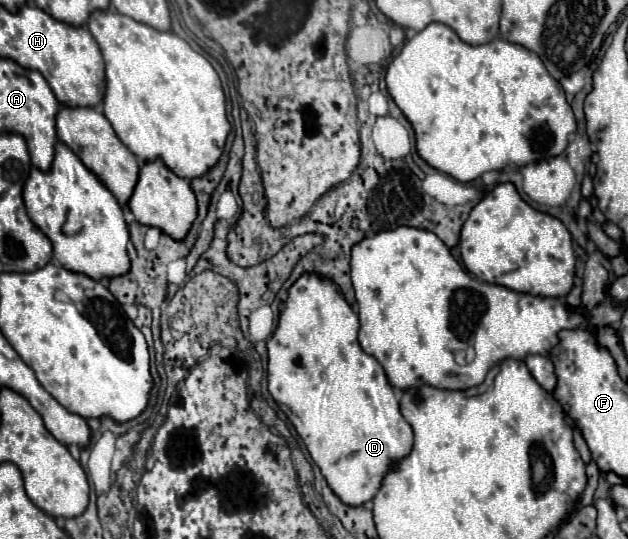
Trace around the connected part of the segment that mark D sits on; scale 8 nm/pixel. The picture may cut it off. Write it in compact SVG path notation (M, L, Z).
M303 274L291 286L285 310L279 314L277 330L267 342L267 378L271 396L303 438L329 488L333 488L345 504L353 504L353 508L373 500L391 464L405 458L413 448L413 430L399 412L397 394L389 386L381 364L377 364L373 356L367 356L359 346L357 330L359 318L337 284L315 274Z

